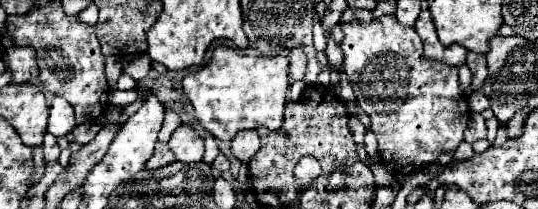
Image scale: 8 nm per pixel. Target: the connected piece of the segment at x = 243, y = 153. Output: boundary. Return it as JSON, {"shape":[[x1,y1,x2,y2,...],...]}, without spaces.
{"shape":[[239,131,239,135,235,135,231,141,231,153,243,163,247,163,259,151,259,147,261,143,257,131]]}

